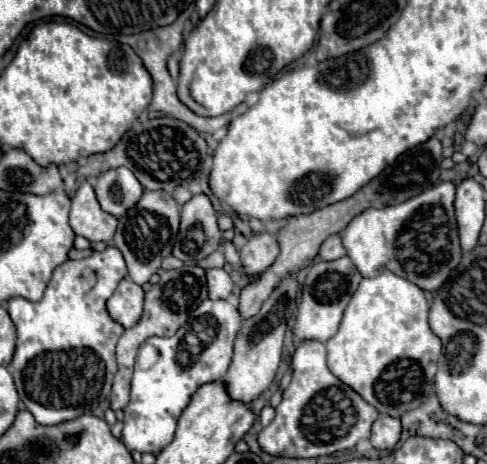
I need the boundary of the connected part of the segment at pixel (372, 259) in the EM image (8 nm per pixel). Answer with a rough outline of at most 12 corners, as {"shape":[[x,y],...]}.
{"shape":[[455,186],[369,208],[341,232],[361,276],[435,292],[457,268]]}

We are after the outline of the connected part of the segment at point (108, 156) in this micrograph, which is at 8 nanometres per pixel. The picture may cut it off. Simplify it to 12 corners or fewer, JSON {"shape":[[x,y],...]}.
{"shape":[[171,116],[137,122],[73,178],[129,168],[145,190],[199,180],[207,144]]}

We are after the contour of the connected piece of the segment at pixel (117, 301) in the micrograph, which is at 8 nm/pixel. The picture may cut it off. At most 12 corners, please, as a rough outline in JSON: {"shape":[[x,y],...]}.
{"shape":[[123,278],[107,300],[115,322],[129,328],[143,314],[143,288]]}

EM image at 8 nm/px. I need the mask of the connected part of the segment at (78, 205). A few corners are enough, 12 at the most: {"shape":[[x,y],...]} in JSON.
{"shape":[[87,180],[71,200],[73,232],[109,242],[117,218],[101,210]]}

